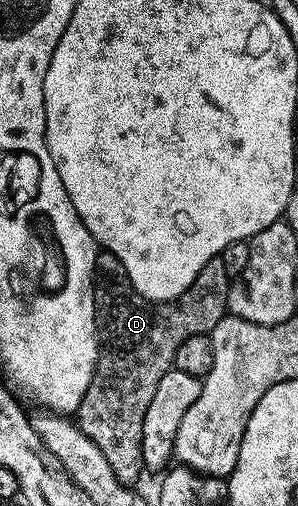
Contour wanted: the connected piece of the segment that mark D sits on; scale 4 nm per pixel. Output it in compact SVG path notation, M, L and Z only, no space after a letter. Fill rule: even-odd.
M99 250L94 262L94 318L98 321L98 363L94 366L94 376L78 406L76 422L79 429L97 445L100 453L108 457L108 465L112 465L112 473L116 473L121 483L137 484L137 479L144 475L144 413L148 413L148 405L156 393L160 377L164 377L164 373L173 368L176 349L180 349L180 345L184 345L188 337L209 335L228 314L226 301L231 282L232 277L228 269L224 269L224 261L219 257L208 261L208 265L200 269L196 281L192 281L192 285L188 285L188 289L184 289L180 297L169 299L166 303L154 303L130 284L124 265L111 251ZM98 399L110 399L110 407L98 407Z

